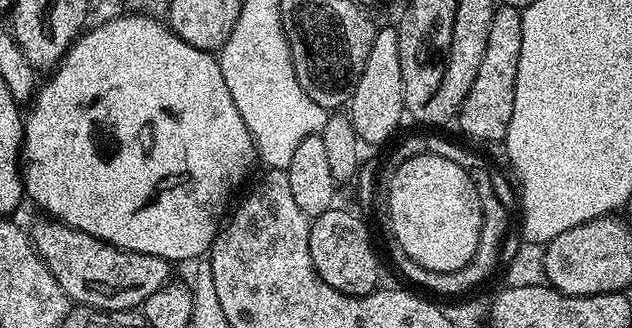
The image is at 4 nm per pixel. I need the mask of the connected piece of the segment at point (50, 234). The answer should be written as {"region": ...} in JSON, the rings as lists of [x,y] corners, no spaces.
{"region":[[[43,220],[30,229],[32,243],[50,267],[54,279],[58,279],[62,291],[66,291],[69,302],[77,306],[135,310],[170,281],[170,263],[158,255],[119,249],[86,231],[71,229],[65,221]]]}

